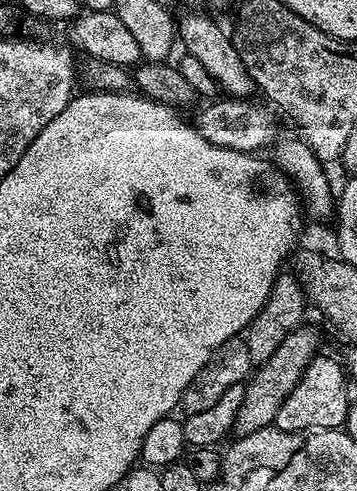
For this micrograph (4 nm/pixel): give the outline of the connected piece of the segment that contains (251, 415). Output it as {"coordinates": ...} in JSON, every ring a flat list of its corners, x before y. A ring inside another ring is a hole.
{"coordinates":[[302,324,297,329,291,330,283,340,283,344,279,344,279,348,275,348,275,356,271,356,271,360,260,363,250,373,244,383,243,408,239,408,239,416,233,425,233,434,237,438,247,436,251,432,259,432,276,423,279,408,283,408,283,400,287,400,287,396,291,396,295,384,299,384,309,361,318,357,320,350,317,349,320,346,320,336,308,324]]}

